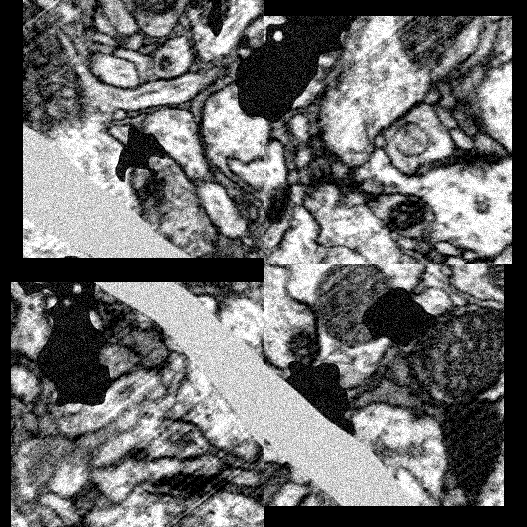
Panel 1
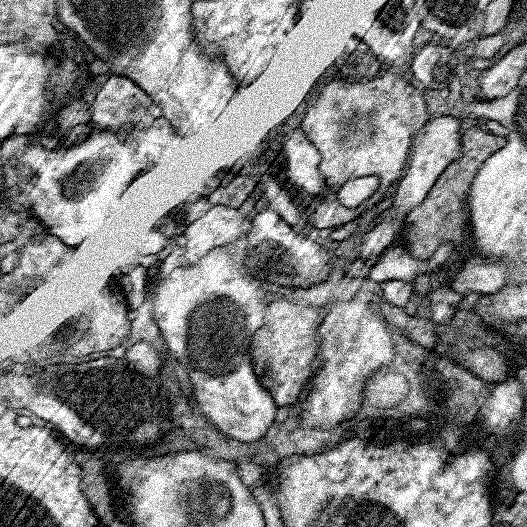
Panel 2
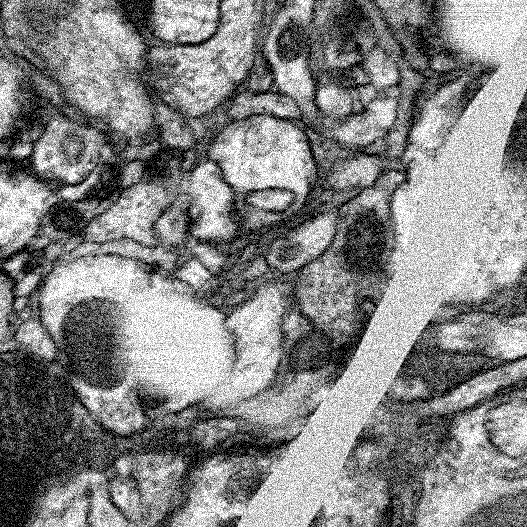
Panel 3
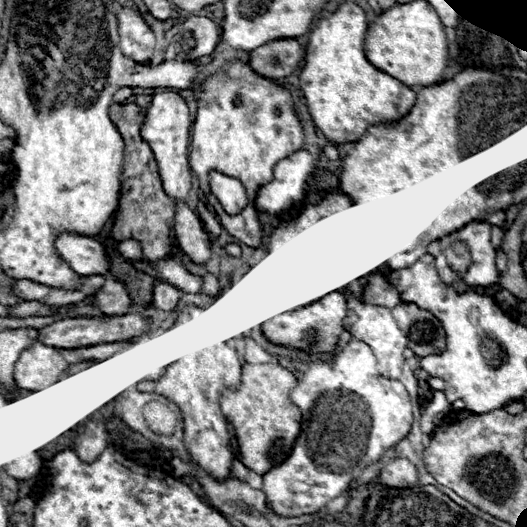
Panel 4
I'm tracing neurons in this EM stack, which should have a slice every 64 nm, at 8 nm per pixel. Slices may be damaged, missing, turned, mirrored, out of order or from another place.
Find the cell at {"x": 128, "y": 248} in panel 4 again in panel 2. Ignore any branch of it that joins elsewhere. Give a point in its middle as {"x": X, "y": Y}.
{"x": 398, "y": 264}

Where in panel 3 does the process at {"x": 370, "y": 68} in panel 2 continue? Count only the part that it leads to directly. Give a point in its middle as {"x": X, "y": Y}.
{"x": 260, "y": 80}

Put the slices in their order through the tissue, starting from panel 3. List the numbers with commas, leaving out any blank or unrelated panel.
3, 1, 4, 2

